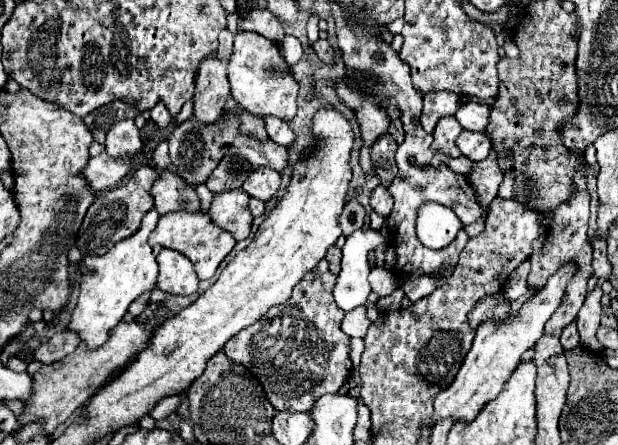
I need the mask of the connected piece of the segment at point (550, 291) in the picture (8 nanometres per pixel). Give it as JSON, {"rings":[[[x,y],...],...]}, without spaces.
{"rings":[[[560,268],[560,272],[556,272],[556,276],[552,276],[548,284],[522,306],[520,314],[514,320],[506,320],[500,326],[494,322],[484,322],[476,330],[474,344],[466,354],[452,384],[436,394],[434,412],[430,416],[428,428],[434,428],[440,420],[446,420],[446,418],[454,422],[460,422],[460,420],[472,422],[478,416],[478,412],[484,408],[484,404],[488,404],[498,396],[498,392],[502,390],[502,386],[508,382],[514,368],[518,366],[522,352],[532,348],[534,342],[544,334],[544,324],[548,322],[552,312],[560,306],[568,276],[572,276],[572,268]]]}

